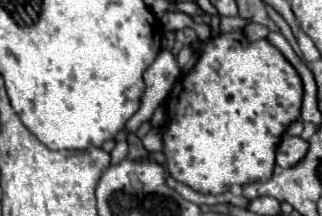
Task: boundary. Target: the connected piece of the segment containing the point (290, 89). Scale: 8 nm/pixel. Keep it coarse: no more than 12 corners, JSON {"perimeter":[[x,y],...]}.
{"perimeter":[[265,39],[193,43],[167,101],[169,173],[269,179],[303,83]]}

